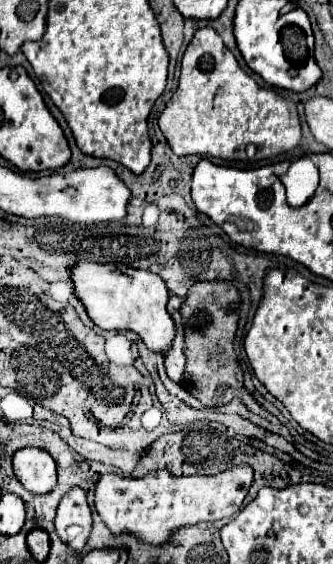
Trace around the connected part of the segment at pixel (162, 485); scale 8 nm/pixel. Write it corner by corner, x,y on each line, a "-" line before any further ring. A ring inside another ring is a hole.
243,464
215,476
187,476
177,478
167,470
157,470
145,478
123,478
105,474
95,484
95,508
111,532
133,532
145,542
159,546
167,542
173,530
193,526
205,520
221,520
239,512
249,486
253,484
253,470

